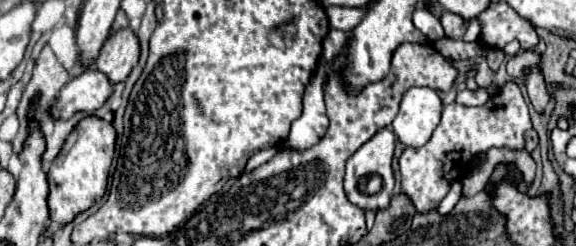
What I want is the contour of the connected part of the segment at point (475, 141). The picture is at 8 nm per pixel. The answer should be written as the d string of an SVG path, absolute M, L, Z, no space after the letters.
M507 81L499 89L485 105L479 107L465 107L459 103L445 105L441 123L433 137L423 147L407 147L401 153L401 189L415 205L417 213L435 211L441 199L449 193L451 185L463 179L469 173L471 163L479 155L485 155L491 147L505 147L515 151L525 147L523 133L531 129L531 119L521 89L515 81Z

